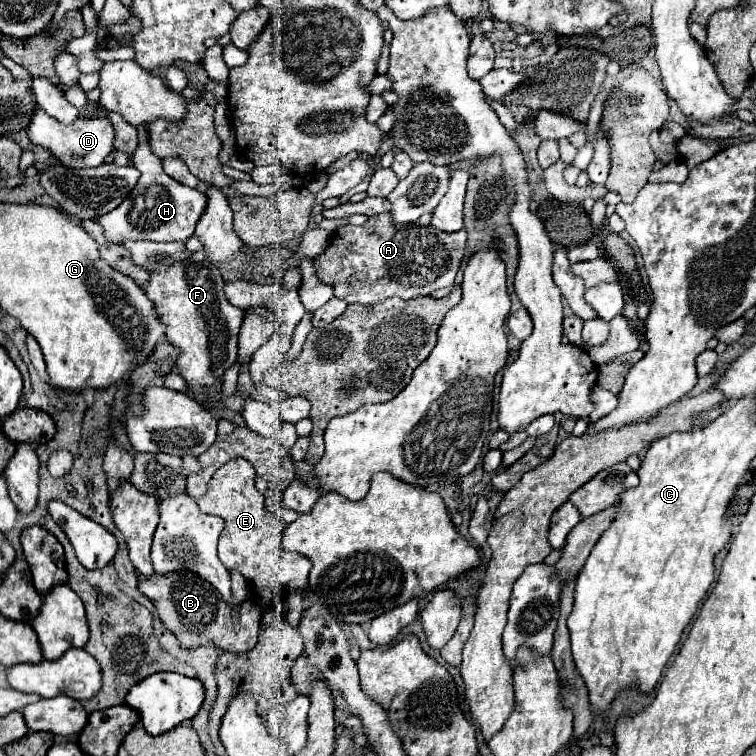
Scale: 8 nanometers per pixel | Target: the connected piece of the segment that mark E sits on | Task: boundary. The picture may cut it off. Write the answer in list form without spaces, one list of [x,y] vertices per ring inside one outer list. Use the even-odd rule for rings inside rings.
[[[235,457],[221,465],[209,485],[205,495],[197,499],[197,507],[203,513],[217,515],[225,521],[225,529],[219,537],[219,559],[225,565],[229,573],[237,571],[245,577],[251,593],[259,593],[263,589],[271,589],[277,593],[279,599],[287,599],[291,593],[301,591],[303,605],[309,609],[309,593],[307,593],[307,575],[311,571],[311,563],[307,557],[301,557],[299,553],[289,553],[281,545],[281,533],[283,525],[273,521],[273,513],[265,509],[263,495],[255,489],[255,477],[249,461]]]

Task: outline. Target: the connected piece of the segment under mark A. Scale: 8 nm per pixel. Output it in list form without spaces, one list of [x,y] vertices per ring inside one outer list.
[[[379,213],[369,217],[363,225],[343,225],[335,231],[329,247],[313,259],[315,275],[321,283],[331,285],[337,299],[347,303],[379,303],[387,297],[401,297],[401,299],[415,299],[421,295],[431,295],[431,291],[441,287],[451,287],[459,269],[459,263],[465,255],[465,229],[455,233],[445,233],[431,227],[431,213],[421,215],[413,225],[393,225],[389,221],[389,213]]]

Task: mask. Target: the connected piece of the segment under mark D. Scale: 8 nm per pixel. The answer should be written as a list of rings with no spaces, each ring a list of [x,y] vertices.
[[[41,105],[35,107],[25,133],[33,145],[41,145],[41,147],[49,149],[51,155],[57,157],[59,163],[69,165],[69,167],[83,167],[83,165],[97,167],[97,165],[101,165],[103,159],[113,151],[113,139],[115,139],[113,123],[107,117],[97,117],[97,119],[79,117],[73,123],[61,123],[55,117],[47,115]]]

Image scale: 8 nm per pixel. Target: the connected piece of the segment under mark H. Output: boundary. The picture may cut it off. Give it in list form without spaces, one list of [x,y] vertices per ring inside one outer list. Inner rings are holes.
[[[137,125],[139,143],[133,153],[133,165],[141,171],[141,179],[133,193],[111,213],[95,219],[103,227],[103,235],[109,243],[121,245],[127,239],[149,239],[149,241],[187,241],[195,223],[205,209],[205,197],[199,189],[185,189],[185,185],[173,181],[163,171],[163,161],[151,151],[151,139],[145,125]]]

